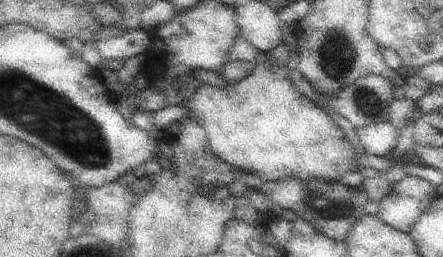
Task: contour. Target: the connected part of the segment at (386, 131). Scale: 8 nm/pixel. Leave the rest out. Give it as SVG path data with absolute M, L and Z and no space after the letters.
M388 121L355 129L356 137L370 157L386 157L399 142L398 130Z

